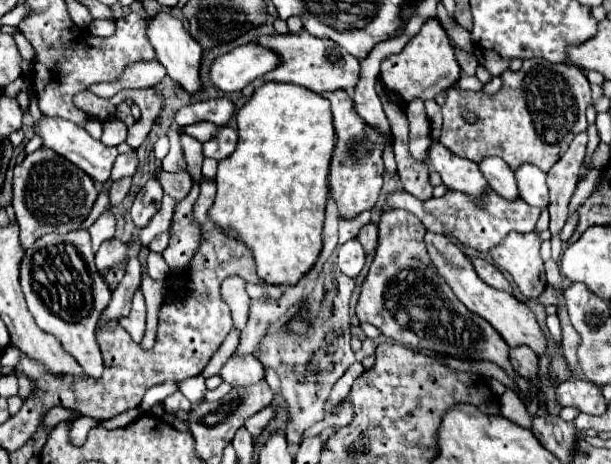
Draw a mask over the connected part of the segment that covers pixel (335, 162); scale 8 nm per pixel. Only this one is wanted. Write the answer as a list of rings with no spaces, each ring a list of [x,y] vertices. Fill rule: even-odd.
[[[333,90],[323,94],[331,102],[333,124],[337,132],[337,144],[331,160],[329,186],[333,190],[333,198],[337,202],[339,214],[343,218],[353,218],[363,210],[371,210],[379,200],[379,192],[383,186],[383,148],[389,138],[375,132],[371,126],[363,124],[353,108],[353,94],[349,90]]]

